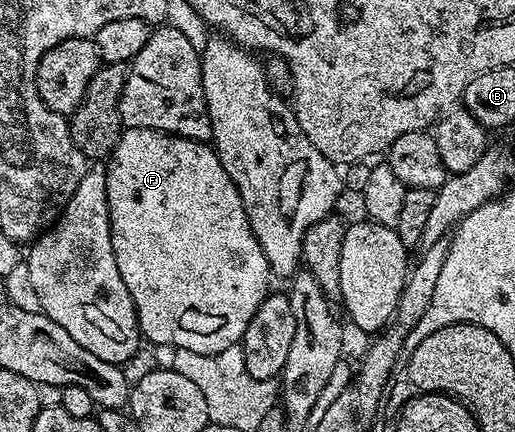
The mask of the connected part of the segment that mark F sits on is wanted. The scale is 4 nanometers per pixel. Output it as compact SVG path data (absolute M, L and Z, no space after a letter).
M124 128L123 134L119 136L115 152L111 154L105 168L109 191L113 255L117 259L117 271L121 271L121 279L125 279L125 287L129 287L129 295L133 295L140 334L146 340L148 337L155 345L171 345L172 350L197 351L201 355L213 355L239 345L245 335L245 327L249 327L249 319L253 319L253 311L257 311L257 307L261 307L261 303L267 298L269 292L267 280L272 280L273 274L267 265L265 251L261 251L261 243L257 243L249 227L249 219L245 215L241 195L233 179L229 179L225 167L221 167L221 159L216 155L214 148L202 141L174 137L171 133L162 133L152 129Z

